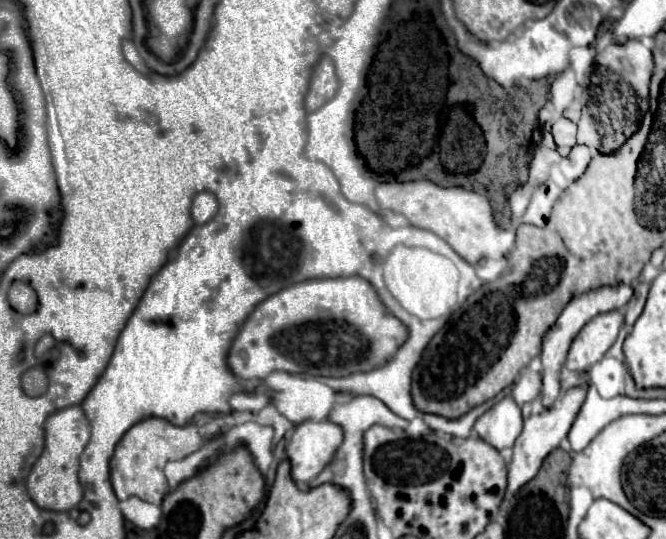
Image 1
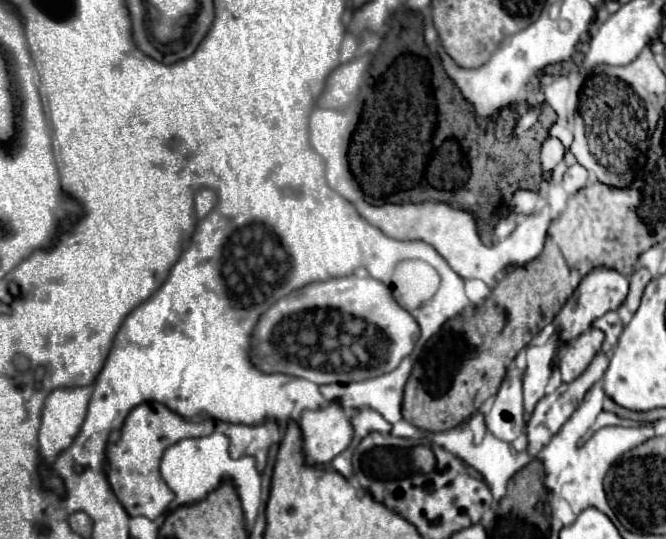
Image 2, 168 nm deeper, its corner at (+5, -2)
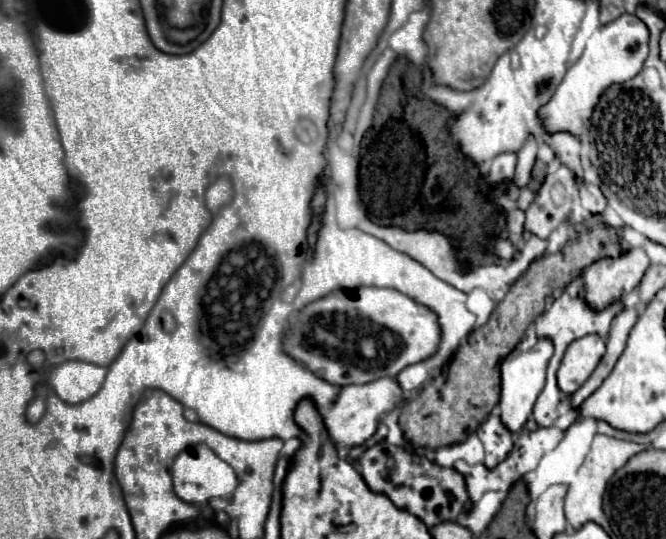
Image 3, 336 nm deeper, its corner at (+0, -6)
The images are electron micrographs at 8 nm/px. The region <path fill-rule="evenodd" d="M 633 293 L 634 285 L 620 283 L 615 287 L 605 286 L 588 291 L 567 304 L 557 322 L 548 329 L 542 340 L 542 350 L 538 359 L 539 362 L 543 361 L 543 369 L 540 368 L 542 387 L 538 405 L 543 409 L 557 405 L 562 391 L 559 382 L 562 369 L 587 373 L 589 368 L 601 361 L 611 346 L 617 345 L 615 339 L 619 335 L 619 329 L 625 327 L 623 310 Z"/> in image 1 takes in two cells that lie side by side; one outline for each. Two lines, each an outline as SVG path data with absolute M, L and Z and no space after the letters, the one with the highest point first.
M620 283L620 285L615 285L615 287L599 287L599 289L594 289L594 291L588 291L588 293L583 293L579 295L576 299L573 299L564 311L561 312L561 316L558 317L557 322L548 329L547 333L542 340L542 350L538 361L543 361L543 369L540 368L542 374L542 387L540 389L540 398L538 405L542 406L543 409L549 409L550 407L557 405L557 400L560 398L562 391L560 385L560 375L562 369L565 368L566 357L568 355L568 350L570 348L571 342L577 336L580 329L585 326L589 320L599 313L606 313L611 310L624 310L633 297L634 285L625 285Z
M622 310L599 313L591 318L571 342L565 368L587 373L589 368L601 361L611 346L617 345L615 339L621 327L625 327Z

